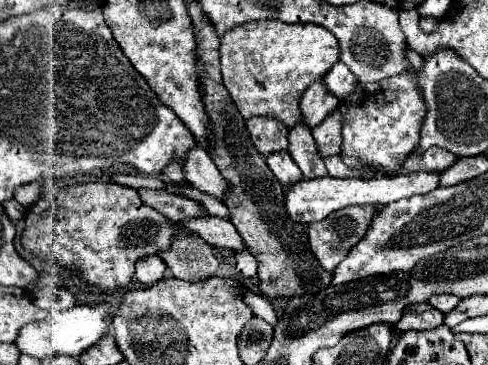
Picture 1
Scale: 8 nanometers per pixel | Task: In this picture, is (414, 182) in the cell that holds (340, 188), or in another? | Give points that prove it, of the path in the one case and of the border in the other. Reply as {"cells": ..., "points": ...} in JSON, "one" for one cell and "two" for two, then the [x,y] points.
{"cells":"one","points":[[416,183]]}

